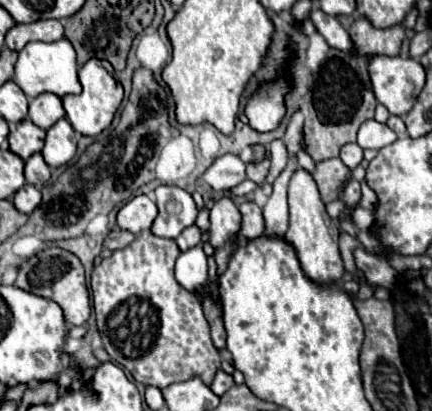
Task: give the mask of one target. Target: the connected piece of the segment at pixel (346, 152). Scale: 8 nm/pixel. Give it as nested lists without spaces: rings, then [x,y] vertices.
[[[347,143],[347,145],[341,147],[339,159],[341,159],[349,169],[355,169],[355,167],[363,161],[363,149],[357,147],[357,143]]]

